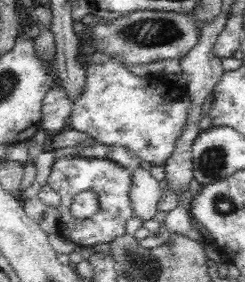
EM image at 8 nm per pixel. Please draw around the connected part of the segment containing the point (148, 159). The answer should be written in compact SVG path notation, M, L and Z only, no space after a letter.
M104 53L90 54L85 68L85 83L81 93L70 107L69 127L89 134L97 143L120 145L133 151L144 165L164 166L172 154L175 142L185 127L190 97L186 86L181 86L173 77L159 74L134 75L127 67L120 65L118 59L111 59Z

